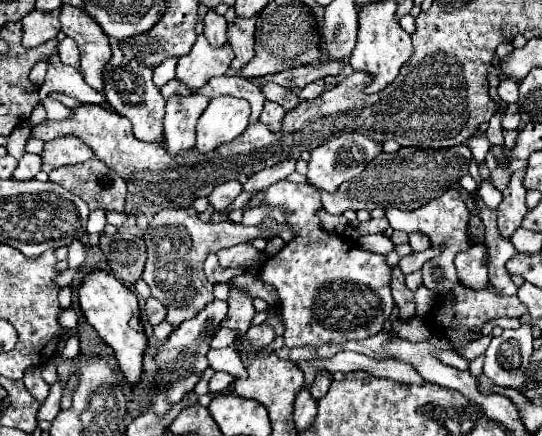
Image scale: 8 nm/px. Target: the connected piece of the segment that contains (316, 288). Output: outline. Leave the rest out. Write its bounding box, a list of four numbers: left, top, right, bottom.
[259,180,395,348]

